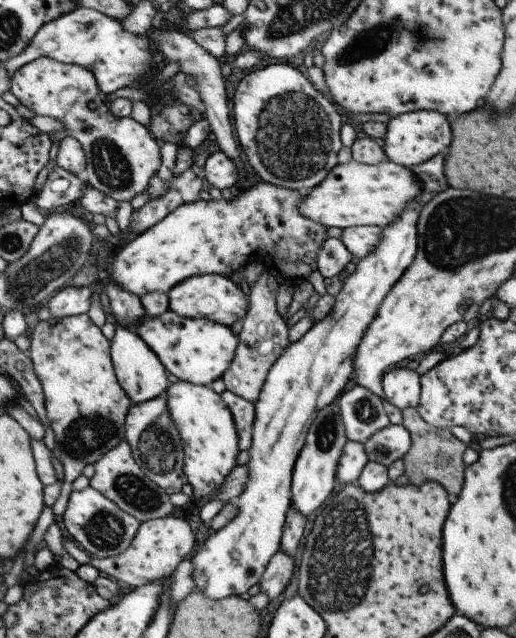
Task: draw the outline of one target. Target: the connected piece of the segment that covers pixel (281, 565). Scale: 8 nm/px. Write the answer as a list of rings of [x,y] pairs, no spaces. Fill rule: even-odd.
[[[278,550],[265,565],[259,581],[259,593],[265,593],[270,600],[281,594],[290,581],[293,567],[293,558]]]

